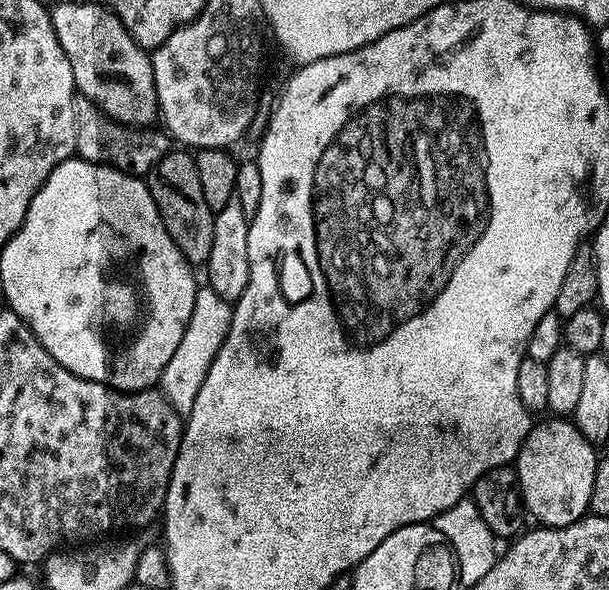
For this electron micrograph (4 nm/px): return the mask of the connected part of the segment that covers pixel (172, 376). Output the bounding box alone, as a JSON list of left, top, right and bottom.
[158,286,233,418]

